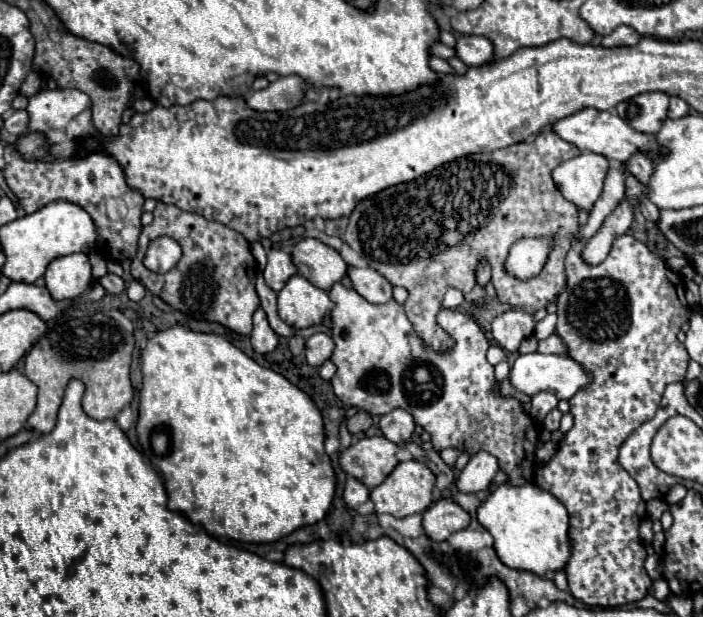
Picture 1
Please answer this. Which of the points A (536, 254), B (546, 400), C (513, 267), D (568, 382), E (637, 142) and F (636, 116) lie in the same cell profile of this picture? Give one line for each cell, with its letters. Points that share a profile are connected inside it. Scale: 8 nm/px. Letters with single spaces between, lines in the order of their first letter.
A C
B
D
E
F

